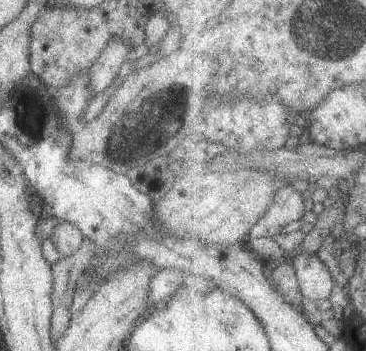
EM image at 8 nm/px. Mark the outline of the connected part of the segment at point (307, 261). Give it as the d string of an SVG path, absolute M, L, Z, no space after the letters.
M300 251L296 265L304 295L318 303L328 301L334 293L336 281L332 271L316 253Z

